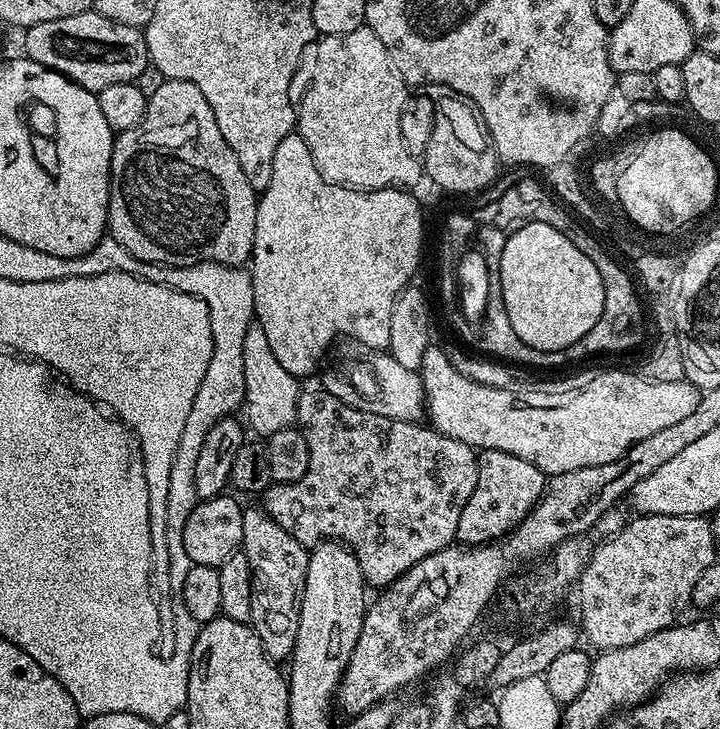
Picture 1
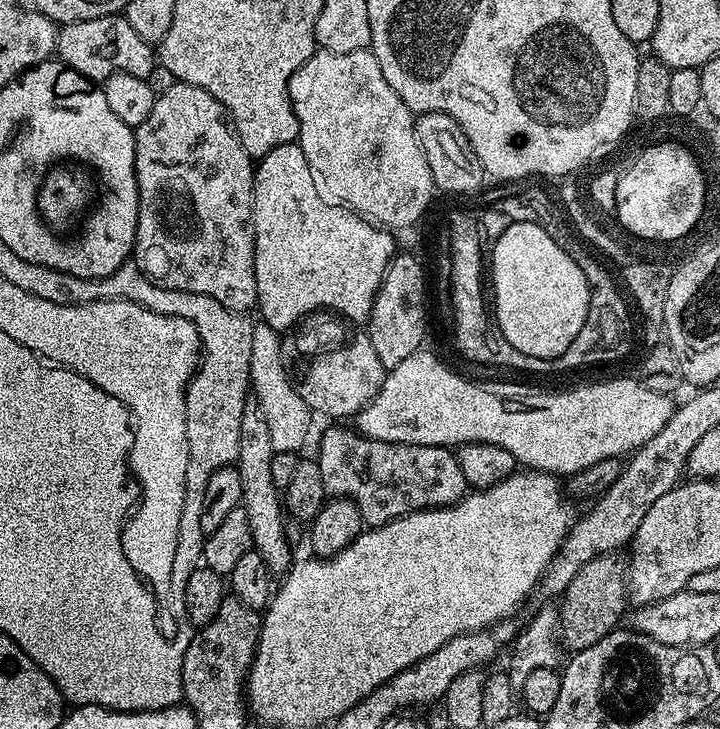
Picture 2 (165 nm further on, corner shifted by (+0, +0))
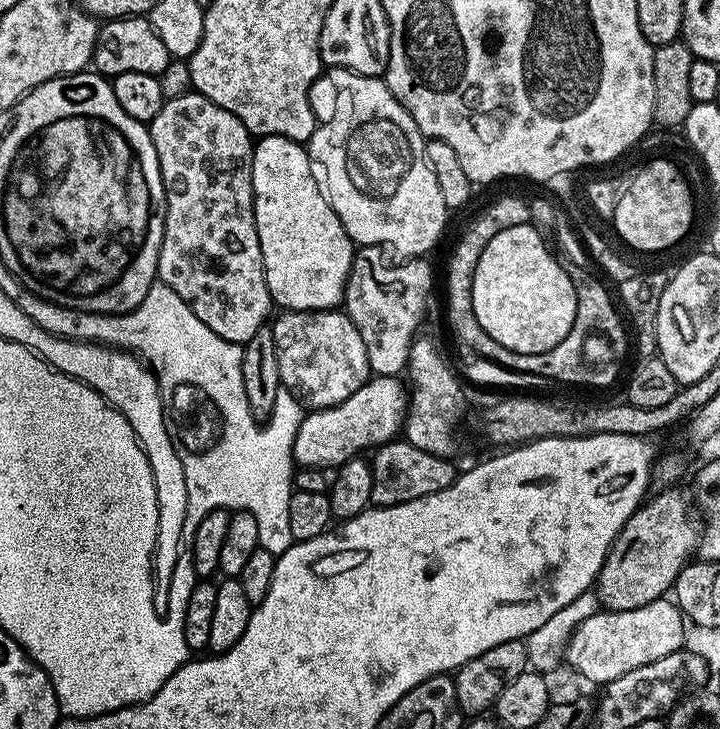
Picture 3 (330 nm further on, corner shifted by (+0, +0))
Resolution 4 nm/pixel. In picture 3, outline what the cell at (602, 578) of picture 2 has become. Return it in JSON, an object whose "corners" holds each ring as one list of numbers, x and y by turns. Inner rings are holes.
{"corners":[[668,486,660,490,664,492,658,493,656,497,653,495,645,499,641,508,629,518,626,526,622,526,622,530,617,534,612,549,608,551,598,581,600,600,604,603,601,605,607,611,635,610,640,606,646,606,647,603,667,597,673,591,680,571,697,555,702,524,694,508,692,513,687,498,678,489,676,486]]}

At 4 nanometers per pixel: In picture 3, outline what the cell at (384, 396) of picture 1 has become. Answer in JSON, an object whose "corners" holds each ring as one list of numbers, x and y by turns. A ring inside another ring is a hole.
{"corners":[[321,310,319,312,279,313,280,317,271,321,274,334,274,346,278,350,278,374,281,385,296,396,305,409,333,408,338,402,346,402,354,390,358,390,370,379,366,346,362,343,362,334,358,334,358,326,343,310]]}

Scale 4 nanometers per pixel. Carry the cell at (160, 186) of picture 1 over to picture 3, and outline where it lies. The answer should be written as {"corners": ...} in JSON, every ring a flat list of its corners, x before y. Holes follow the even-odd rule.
{"corners":[[195,90,188,91,184,96,165,100,162,110,158,110,156,117,150,121,150,131,154,150,158,150,158,166,162,170,162,182,166,190,166,226,164,227,164,241,162,250,158,254,158,270,156,271,159,283,170,286,218,338,226,338,226,342,234,342,243,346,258,334,258,330,269,323,270,315,268,311,273,311,272,295,266,286,264,277,264,267,262,266,262,246,258,242,258,230,256,229,256,219,254,218,254,196,252,194,252,149,254,147,254,137,246,130,246,126,230,110,222,110,210,98,200,95]]}

